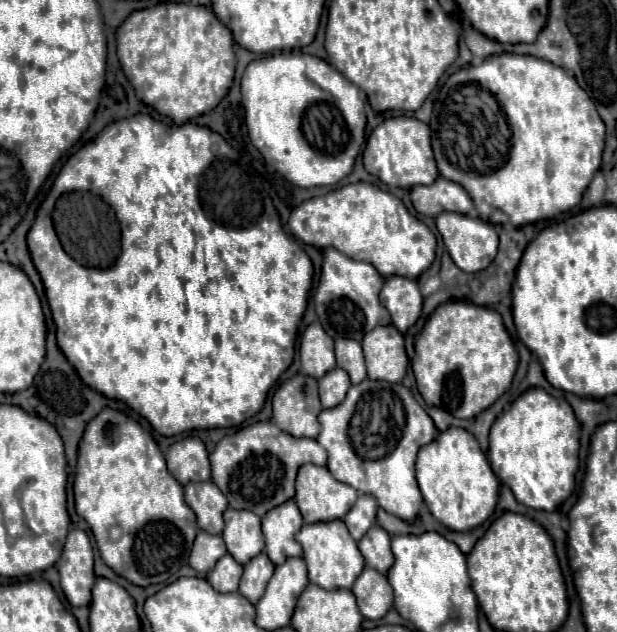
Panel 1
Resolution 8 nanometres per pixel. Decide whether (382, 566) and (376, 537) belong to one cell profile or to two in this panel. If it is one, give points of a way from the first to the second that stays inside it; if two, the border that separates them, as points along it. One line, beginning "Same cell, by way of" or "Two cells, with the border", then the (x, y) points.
Same cell, by way of (385, 563)

